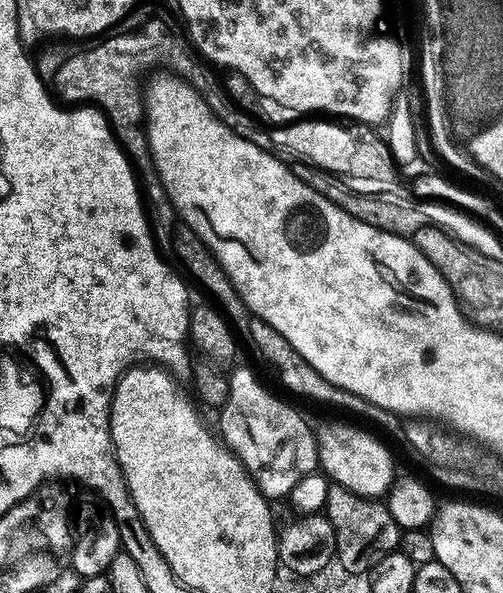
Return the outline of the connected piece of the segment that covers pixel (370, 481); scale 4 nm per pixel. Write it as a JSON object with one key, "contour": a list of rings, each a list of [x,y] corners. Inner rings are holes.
{"contour":[[[324,424],[320,429],[315,429],[314,437],[319,467],[332,484],[340,484],[346,490],[365,498],[380,498],[387,493],[394,479],[394,471],[392,472],[392,456],[382,441],[375,440],[370,433],[363,432],[352,424]]]}

